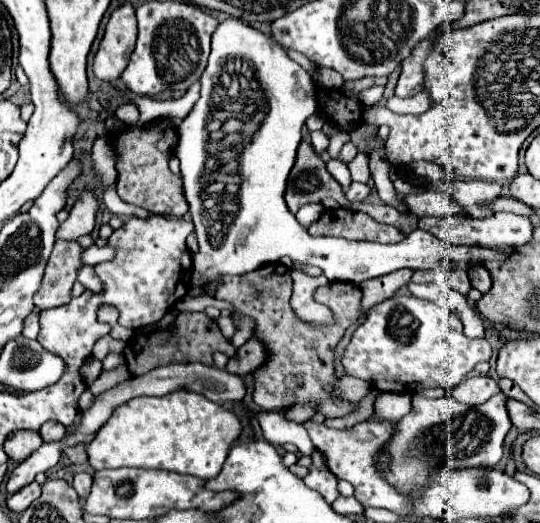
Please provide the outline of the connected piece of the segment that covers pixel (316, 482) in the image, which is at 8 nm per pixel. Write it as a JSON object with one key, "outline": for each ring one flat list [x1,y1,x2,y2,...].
{"outline":[[312,466,310,474,304,478,304,482,306,482,308,488,320,492,326,498,328,504,332,504,340,496,340,492,336,488,336,478,328,470,318,470,318,468]]}

